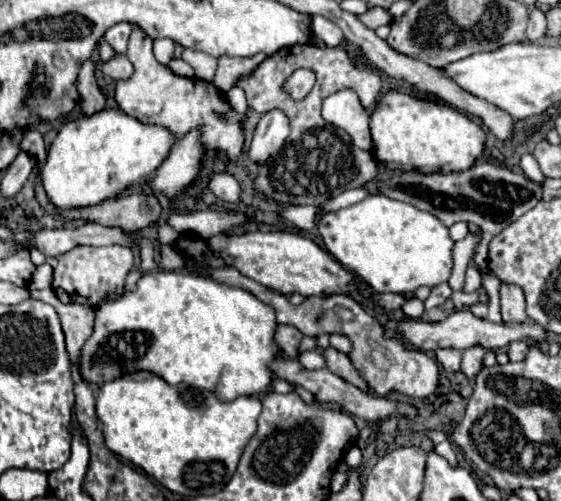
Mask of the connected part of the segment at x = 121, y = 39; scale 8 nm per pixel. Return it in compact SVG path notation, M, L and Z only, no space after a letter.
M119 22L119 24L115 24L113 28L109 28L109 30L105 32L103 38L105 38L105 40L107 40L119 54L125 54L129 34L131 34L131 24L127 24L127 22Z

